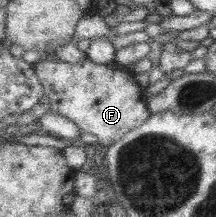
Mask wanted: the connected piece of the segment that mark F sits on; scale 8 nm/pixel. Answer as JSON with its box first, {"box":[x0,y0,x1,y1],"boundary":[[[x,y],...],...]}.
{"box":[32,57,150,146],"boundary":[[[87,57],[76,64],[54,62],[48,58],[32,65],[43,94],[48,98],[48,111],[71,120],[80,133],[96,136],[96,144],[110,146],[130,129],[142,124],[150,115],[142,87],[135,82],[135,72],[131,67],[122,67],[115,62],[94,64]]]}

